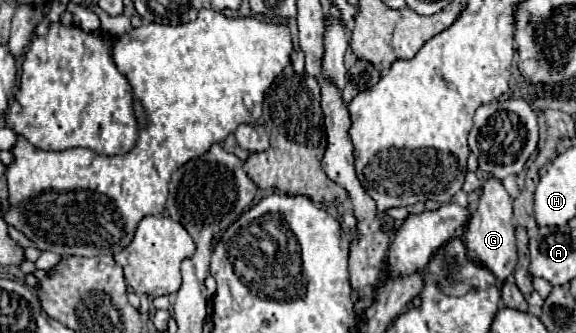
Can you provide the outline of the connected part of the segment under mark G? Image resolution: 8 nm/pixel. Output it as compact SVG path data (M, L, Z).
M488 179L482 187L480 205L474 211L468 231L464 235L464 245L468 249L468 255L474 263L490 269L490 273L496 277L496 281L502 285L506 277L514 273L516 267L516 237L514 237L514 219L512 219L512 199L502 187L498 179Z

